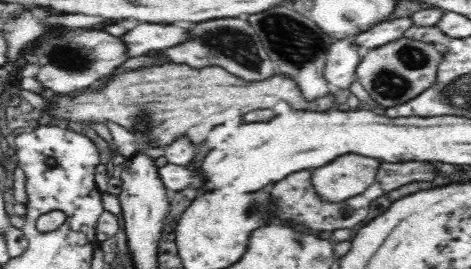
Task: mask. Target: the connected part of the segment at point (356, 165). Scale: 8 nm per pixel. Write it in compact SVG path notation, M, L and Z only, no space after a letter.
M344 154L328 165L312 170L312 185L328 202L342 202L362 194L374 183L383 162L378 158Z

